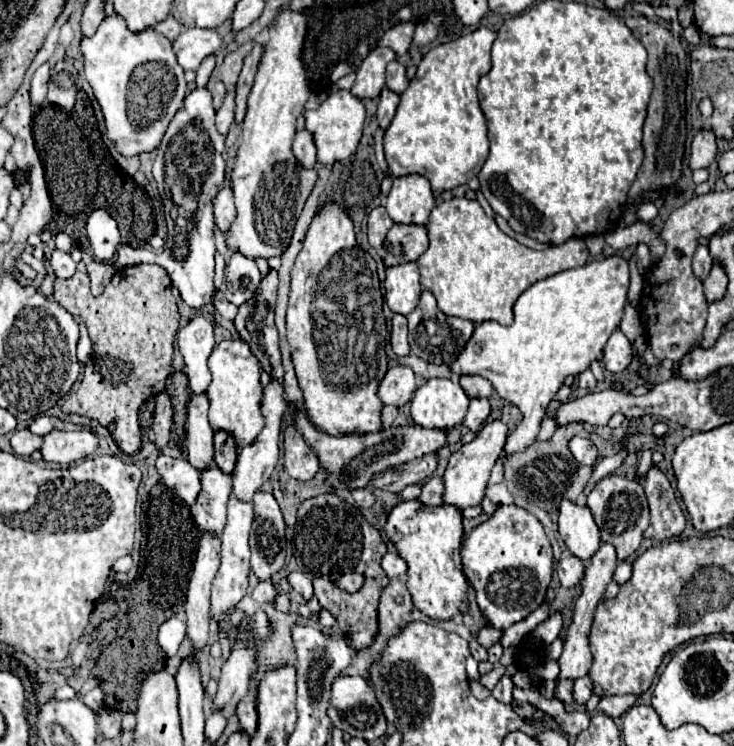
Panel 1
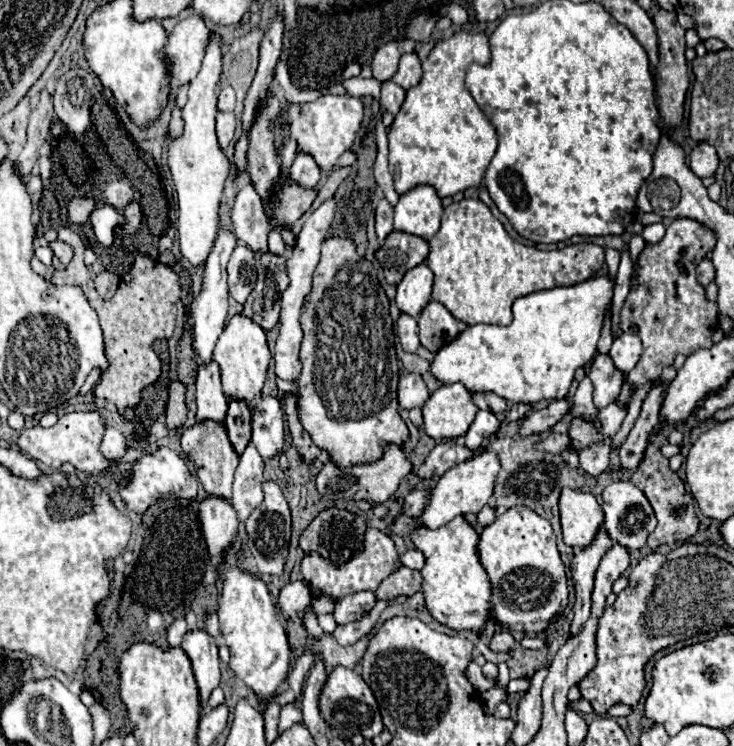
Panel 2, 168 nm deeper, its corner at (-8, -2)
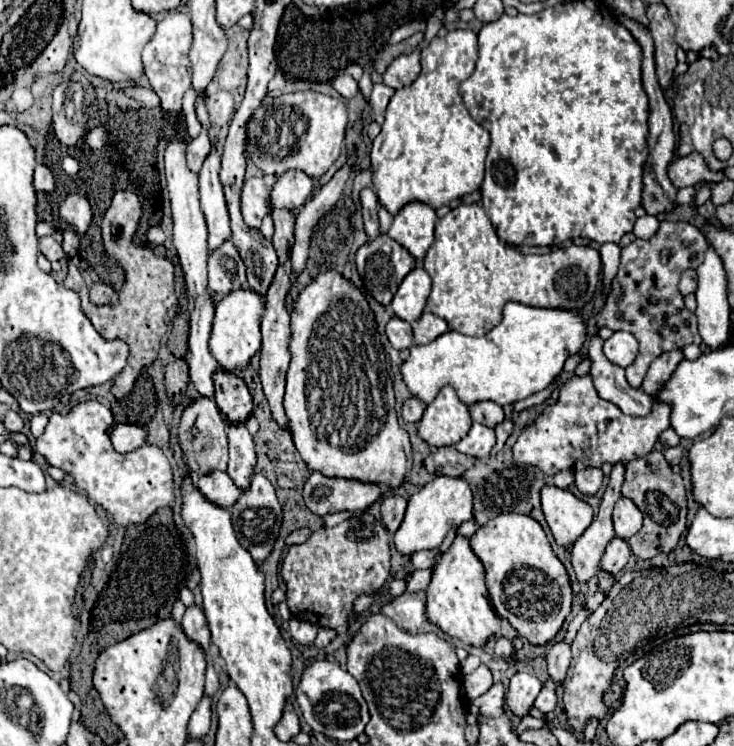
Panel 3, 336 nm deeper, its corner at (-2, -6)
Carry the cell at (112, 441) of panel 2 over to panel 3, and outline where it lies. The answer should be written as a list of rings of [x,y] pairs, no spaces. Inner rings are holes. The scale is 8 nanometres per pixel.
[[[117,425],[111,433],[111,443],[117,453],[131,453],[145,443],[147,433],[139,425]]]

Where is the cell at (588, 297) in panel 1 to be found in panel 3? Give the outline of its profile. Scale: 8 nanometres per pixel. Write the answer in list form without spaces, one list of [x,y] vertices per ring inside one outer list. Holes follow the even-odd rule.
[[[507,303],[503,321],[483,337],[447,331],[427,345],[413,345],[401,373],[409,391],[425,403],[431,403],[445,385],[451,385],[465,405],[485,399],[509,405],[547,389],[563,371],[567,357],[581,353],[585,339],[587,325],[581,311]]]

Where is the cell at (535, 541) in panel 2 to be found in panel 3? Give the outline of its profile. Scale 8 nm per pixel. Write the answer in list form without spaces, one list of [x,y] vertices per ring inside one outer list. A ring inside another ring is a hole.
[[[501,513],[499,517],[487,521],[483,527],[479,527],[469,541],[471,541],[471,549],[475,551],[475,555],[481,559],[481,563],[485,567],[485,583],[487,583],[487,591],[491,597],[491,605],[497,611],[497,615],[501,619],[507,619],[511,623],[511,627],[521,637],[525,637],[529,643],[543,645],[543,643],[551,641],[571,611],[573,593],[571,593],[567,571],[565,571],[563,563],[557,559],[557,555],[553,553],[543,527],[529,515]]]

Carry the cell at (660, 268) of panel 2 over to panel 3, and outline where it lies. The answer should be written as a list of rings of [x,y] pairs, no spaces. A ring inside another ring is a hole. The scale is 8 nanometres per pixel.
[[[661,221],[659,231],[651,239],[635,239],[631,245],[621,249],[619,273],[613,279],[611,293],[597,315],[597,325],[609,327],[611,331],[629,331],[641,343],[637,359],[627,367],[627,381],[633,389],[641,387],[649,365],[659,355],[683,349],[691,343],[701,345],[697,317],[685,307],[677,285],[679,275],[685,269],[697,269],[701,265],[707,249],[709,243],[705,235],[695,225],[681,221]]]

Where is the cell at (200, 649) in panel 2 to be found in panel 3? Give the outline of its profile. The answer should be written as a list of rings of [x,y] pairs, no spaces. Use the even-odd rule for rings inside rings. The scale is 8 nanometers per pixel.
[[[189,607],[183,615],[183,633],[199,645],[201,651],[209,651],[209,645],[211,645],[211,633],[209,633],[209,627],[207,627],[207,621],[205,621],[205,615],[199,607]]]

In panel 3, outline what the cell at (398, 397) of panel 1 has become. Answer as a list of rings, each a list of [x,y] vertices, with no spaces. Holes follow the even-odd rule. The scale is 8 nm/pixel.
[[[409,397],[403,401],[403,407],[401,407],[401,415],[407,423],[417,423],[421,419],[425,411],[425,405],[417,399],[417,397]]]

